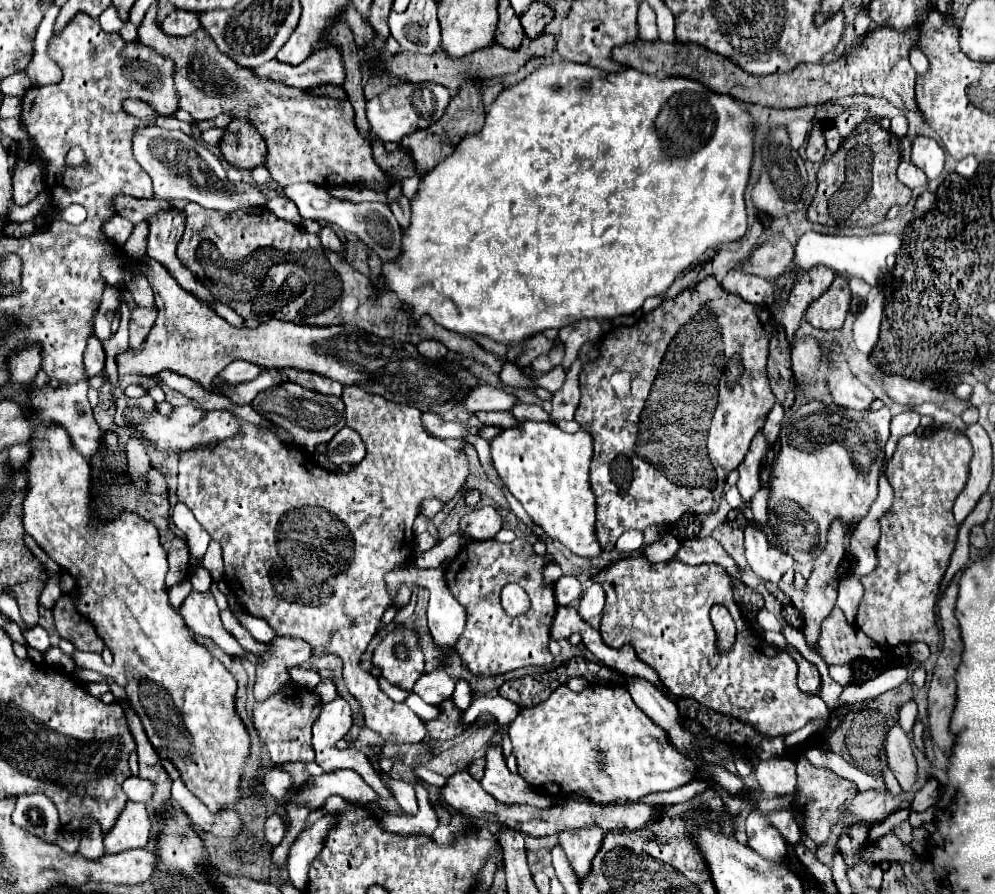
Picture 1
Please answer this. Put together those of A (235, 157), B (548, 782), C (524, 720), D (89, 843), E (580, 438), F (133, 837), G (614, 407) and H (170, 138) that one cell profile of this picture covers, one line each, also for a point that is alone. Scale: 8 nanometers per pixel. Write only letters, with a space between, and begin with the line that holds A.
A
B C
D
E
F
G
H

